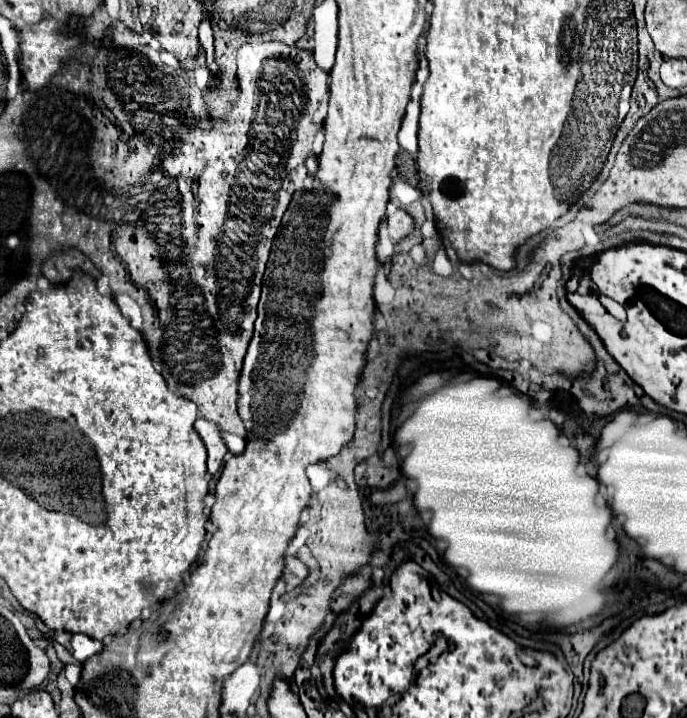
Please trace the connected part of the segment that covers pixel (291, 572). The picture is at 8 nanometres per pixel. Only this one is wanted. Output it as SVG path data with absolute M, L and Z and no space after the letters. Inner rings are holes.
M285 556L285 572L283 572L283 582L287 584L287 592L293 592L297 586L301 586L307 578L309 570L303 562L299 562L297 558Z

